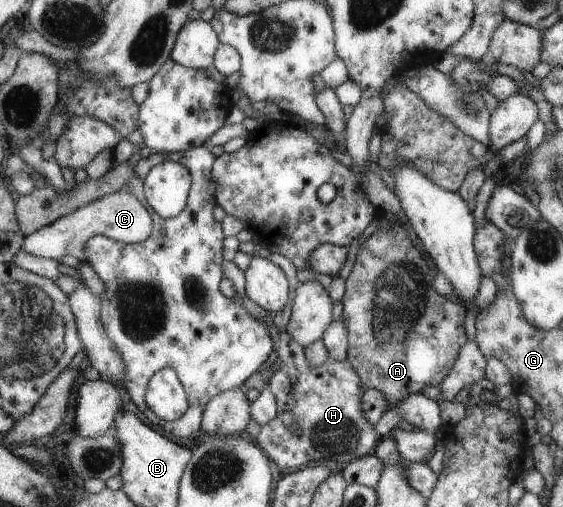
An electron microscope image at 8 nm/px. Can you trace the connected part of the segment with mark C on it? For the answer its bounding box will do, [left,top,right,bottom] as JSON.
[20,187,151,262]

